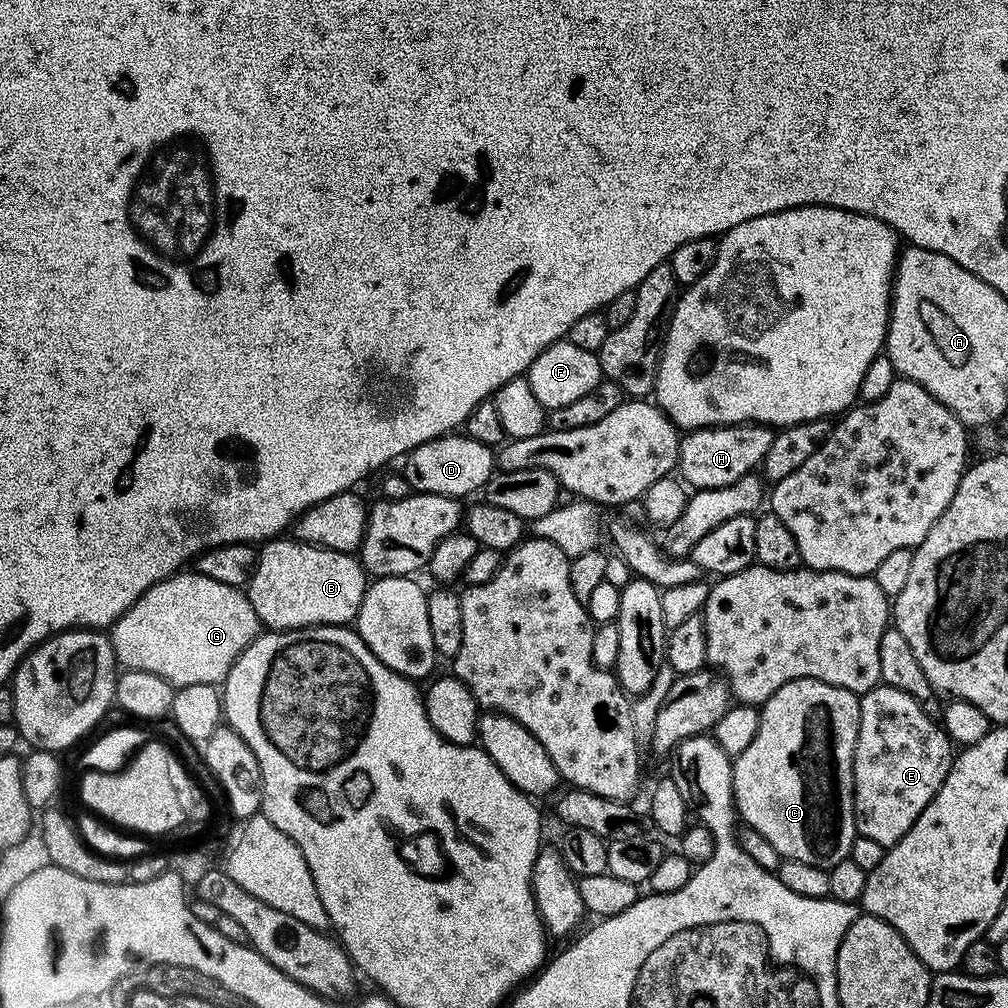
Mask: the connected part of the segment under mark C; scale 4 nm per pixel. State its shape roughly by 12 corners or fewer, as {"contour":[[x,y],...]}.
{"contour":[[786,682],[732,765],[777,852],[830,870],[858,840],[860,696]]}

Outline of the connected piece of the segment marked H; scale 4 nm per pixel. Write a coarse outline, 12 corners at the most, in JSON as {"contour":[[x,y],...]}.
{"contour":[[771,427],[689,431],[679,479],[730,486],[763,465]]}

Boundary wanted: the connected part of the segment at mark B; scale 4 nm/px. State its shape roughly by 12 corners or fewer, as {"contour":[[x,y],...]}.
{"contour":[[295,538],[246,585],[268,630],[348,626],[370,583],[355,555]]}

